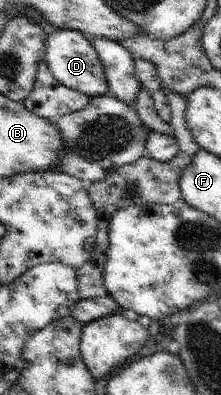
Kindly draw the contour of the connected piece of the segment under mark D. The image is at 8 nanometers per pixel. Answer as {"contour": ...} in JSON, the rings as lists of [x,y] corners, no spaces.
{"contour":[[[78,30],[56,31],[48,36],[45,45],[46,65],[62,85],[80,91],[88,97],[107,95],[108,81],[106,81],[106,73],[103,71],[103,63],[98,57],[98,52],[92,47],[92,43],[87,41],[83,33]]]}

